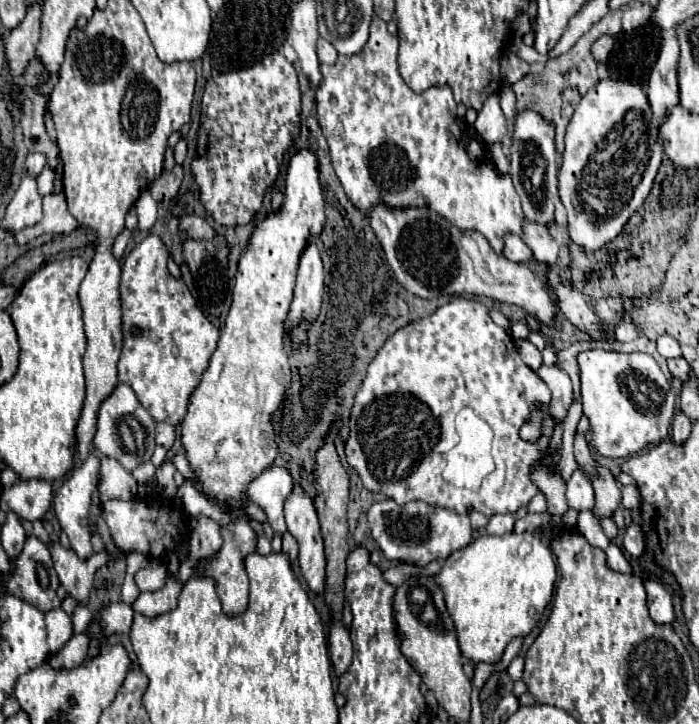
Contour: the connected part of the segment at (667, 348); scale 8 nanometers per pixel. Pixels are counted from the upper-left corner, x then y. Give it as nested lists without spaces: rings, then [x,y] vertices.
[[[662,335],[662,337],[658,339],[658,353],[660,353],[662,357],[666,357],[666,359],[670,359],[670,357],[680,357],[680,355],[682,355],[678,341],[676,341],[674,337],[670,337],[670,335]]]

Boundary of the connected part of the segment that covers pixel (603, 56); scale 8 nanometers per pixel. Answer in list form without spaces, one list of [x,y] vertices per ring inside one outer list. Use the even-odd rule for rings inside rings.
[[[602,35],[596,43],[594,43],[594,47],[592,47],[592,53],[594,53],[594,57],[602,63],[602,61],[606,61],[608,59],[608,53],[612,51],[612,37],[610,35]]]

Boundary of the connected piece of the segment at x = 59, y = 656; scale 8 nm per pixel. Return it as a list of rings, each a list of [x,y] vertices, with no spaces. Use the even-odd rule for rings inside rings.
[[[88,633],[74,635],[56,655],[50,655],[46,663],[48,663],[52,669],[74,669],[74,667],[78,667],[80,663],[84,663],[88,643],[90,643]]]

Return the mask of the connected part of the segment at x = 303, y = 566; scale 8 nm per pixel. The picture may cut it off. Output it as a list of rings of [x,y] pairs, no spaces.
[[[294,483],[292,493],[288,495],[286,503],[284,503],[284,515],[286,515],[286,525],[290,535],[298,541],[300,553],[298,553],[298,563],[300,563],[300,571],[308,581],[308,587],[314,593],[322,593],[324,591],[324,567],[326,567],[326,559],[324,559],[324,543],[322,543],[322,535],[320,535],[320,523],[318,523],[318,515],[316,515],[316,507],[312,497],[308,497],[304,493],[304,489],[300,487],[300,483]]]

